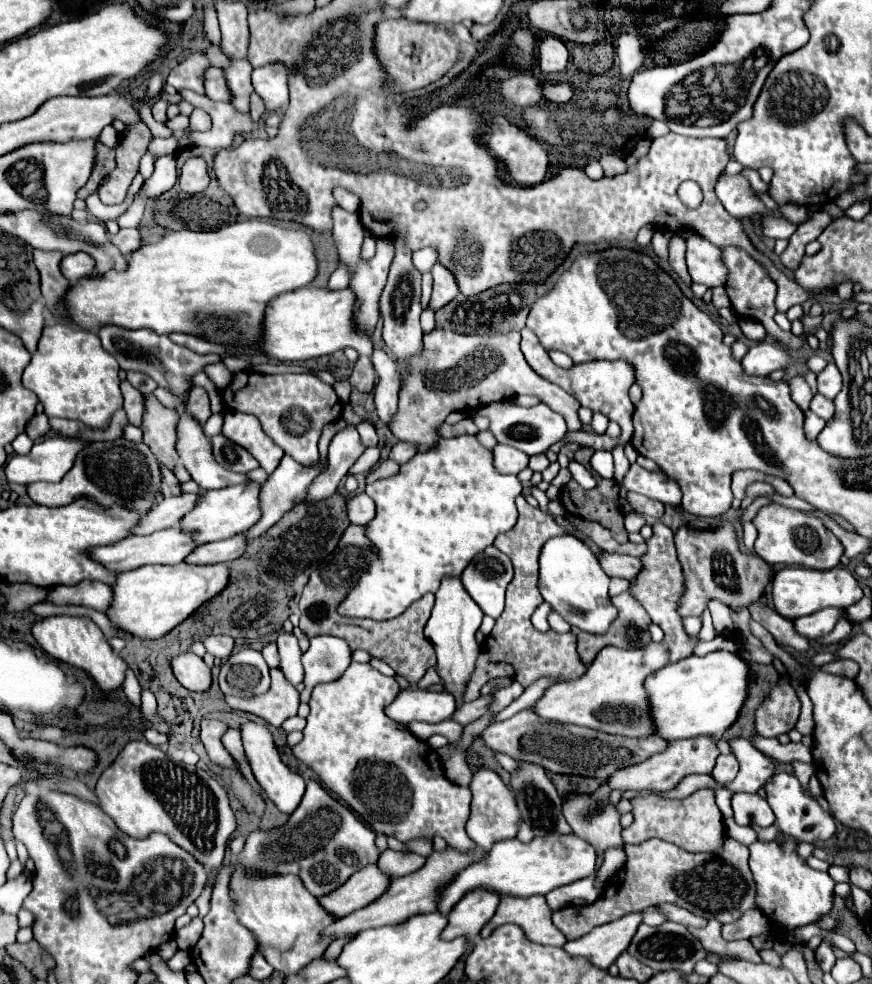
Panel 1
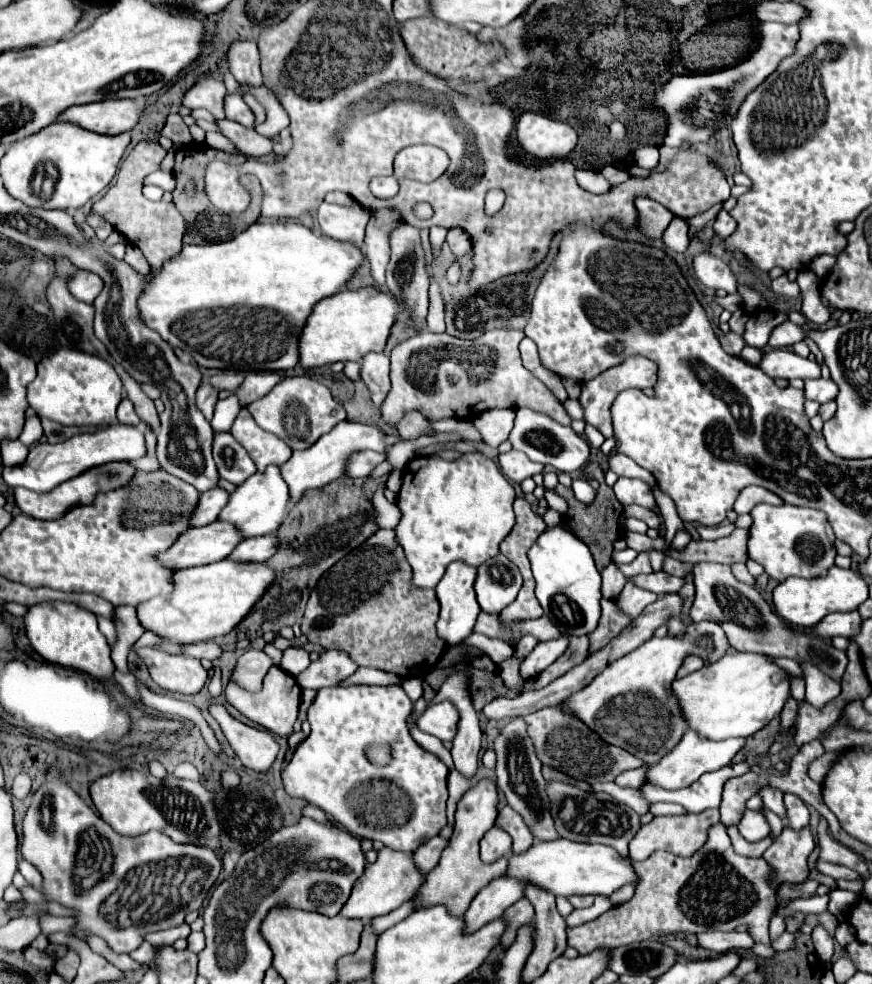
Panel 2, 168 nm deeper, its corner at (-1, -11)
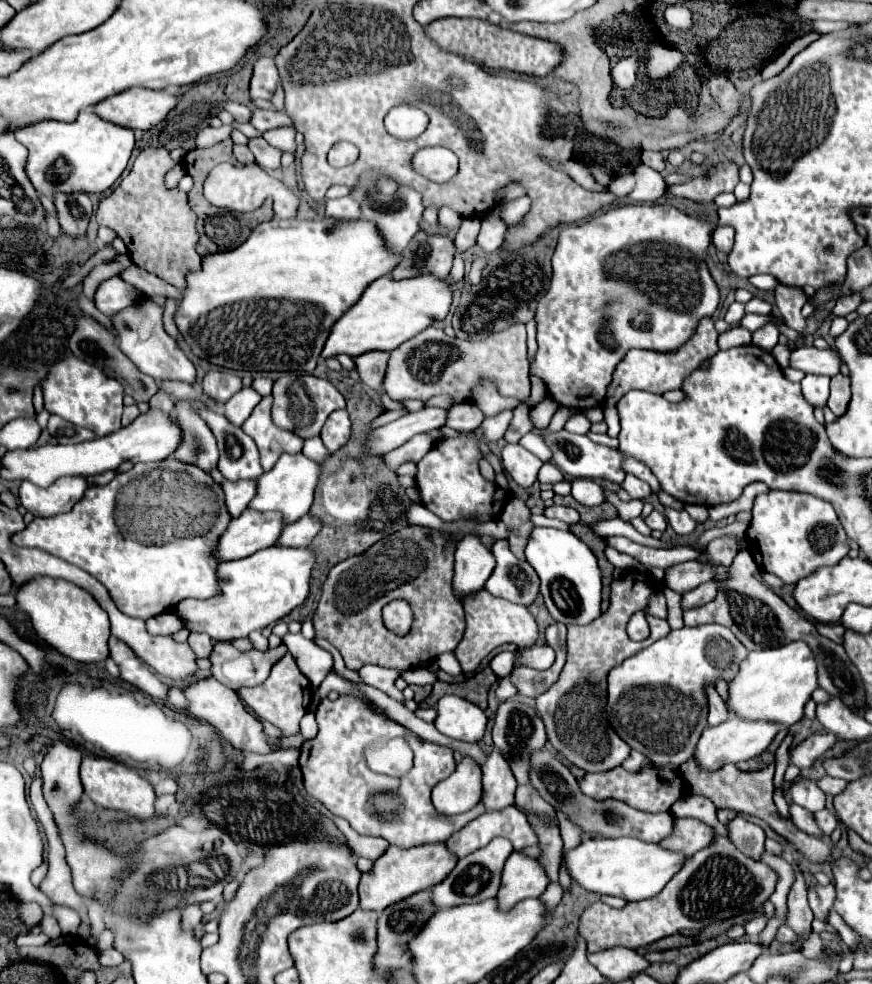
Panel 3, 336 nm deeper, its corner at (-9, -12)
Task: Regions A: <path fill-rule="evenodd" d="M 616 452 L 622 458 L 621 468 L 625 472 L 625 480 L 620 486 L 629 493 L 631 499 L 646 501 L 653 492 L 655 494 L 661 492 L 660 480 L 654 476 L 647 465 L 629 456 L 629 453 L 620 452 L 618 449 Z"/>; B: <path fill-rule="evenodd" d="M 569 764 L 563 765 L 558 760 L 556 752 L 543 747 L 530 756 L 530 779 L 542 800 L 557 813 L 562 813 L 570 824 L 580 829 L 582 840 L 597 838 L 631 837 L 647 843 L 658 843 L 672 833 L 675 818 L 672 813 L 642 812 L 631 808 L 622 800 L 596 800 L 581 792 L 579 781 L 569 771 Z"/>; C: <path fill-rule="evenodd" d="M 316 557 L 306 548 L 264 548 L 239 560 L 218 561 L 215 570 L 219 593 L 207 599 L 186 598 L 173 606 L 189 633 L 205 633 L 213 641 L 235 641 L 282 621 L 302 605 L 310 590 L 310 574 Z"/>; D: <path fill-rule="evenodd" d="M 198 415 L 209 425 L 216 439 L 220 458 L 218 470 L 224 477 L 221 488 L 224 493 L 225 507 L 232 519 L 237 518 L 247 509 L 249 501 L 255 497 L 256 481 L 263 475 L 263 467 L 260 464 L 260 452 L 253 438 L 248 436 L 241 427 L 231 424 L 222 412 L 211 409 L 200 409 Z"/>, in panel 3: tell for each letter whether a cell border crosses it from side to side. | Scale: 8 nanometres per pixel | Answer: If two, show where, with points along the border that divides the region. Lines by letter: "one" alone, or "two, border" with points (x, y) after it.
A: two, border (625, 475), (632, 474), (638, 477), (653, 491)
B: one
C: one
D: two, border (224, 479), (230, 481), (253, 479), (255, 481)

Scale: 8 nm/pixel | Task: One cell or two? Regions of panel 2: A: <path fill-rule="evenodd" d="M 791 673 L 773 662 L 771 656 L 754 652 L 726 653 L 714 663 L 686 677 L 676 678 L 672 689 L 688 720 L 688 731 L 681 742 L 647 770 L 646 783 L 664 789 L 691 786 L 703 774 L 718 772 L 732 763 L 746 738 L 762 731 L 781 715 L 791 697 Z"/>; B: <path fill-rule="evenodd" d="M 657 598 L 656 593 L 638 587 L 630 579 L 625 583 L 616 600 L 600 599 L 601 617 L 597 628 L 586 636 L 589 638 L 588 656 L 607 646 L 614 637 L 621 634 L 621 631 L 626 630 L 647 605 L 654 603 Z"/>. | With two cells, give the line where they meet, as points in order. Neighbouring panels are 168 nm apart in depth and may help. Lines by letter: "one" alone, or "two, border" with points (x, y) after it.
A: two, border (688, 729), (692, 728), (702, 735), (713, 739), (722, 739), (730, 736), (745, 738)
B: two, border (616, 600), (616, 604), (633, 619)

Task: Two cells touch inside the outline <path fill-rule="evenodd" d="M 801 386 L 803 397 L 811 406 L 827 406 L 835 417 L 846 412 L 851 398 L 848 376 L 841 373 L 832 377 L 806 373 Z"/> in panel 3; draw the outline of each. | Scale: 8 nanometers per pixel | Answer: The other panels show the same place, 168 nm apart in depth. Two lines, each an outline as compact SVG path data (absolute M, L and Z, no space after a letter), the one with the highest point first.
M806 373L801 386L803 397L811 406L826 406L830 395L830 376Z
M841 373L830 377L830 395L826 406L835 417L843 415L851 398L850 378Z

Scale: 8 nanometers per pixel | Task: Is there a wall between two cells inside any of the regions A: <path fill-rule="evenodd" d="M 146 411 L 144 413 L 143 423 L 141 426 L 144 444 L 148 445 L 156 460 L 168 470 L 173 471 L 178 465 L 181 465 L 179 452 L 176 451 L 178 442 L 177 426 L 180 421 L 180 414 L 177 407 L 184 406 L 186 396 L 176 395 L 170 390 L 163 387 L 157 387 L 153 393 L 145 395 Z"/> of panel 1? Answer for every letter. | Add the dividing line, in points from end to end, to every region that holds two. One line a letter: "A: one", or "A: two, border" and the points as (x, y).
A: two, border (153, 393), (164, 405), (175, 410)

